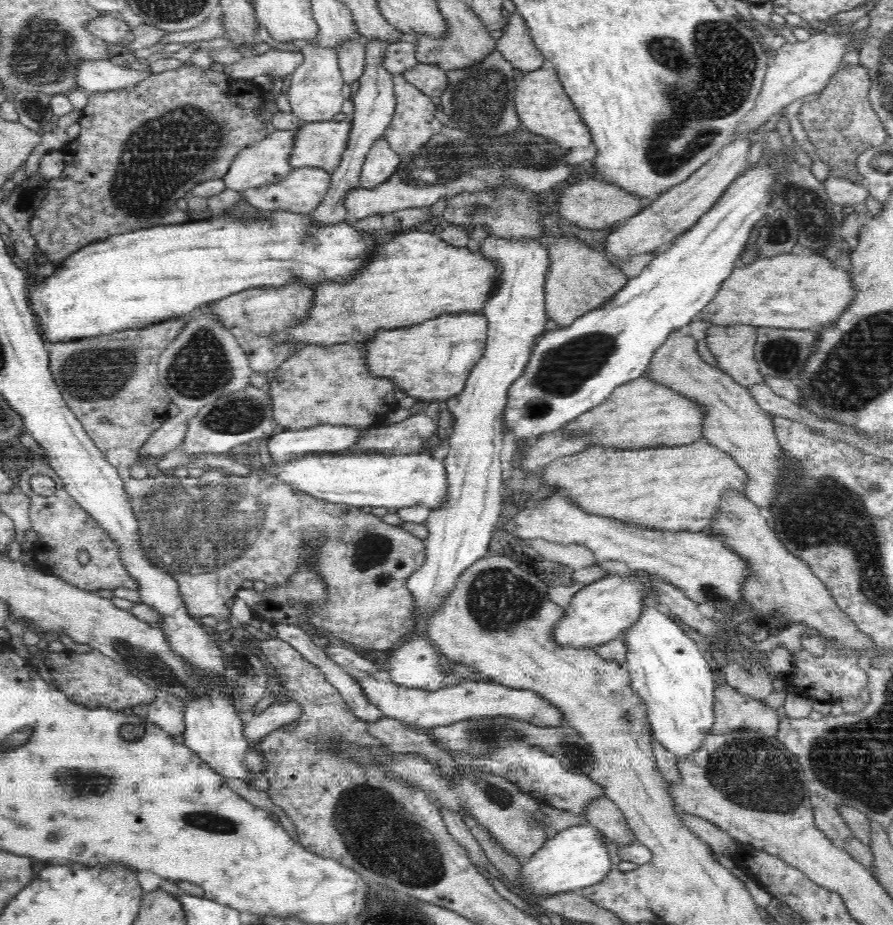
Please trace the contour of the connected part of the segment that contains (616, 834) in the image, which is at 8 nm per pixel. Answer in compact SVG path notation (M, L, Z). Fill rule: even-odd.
M606 796L590 800L587 810L583 813L587 822L596 827L618 846L636 844L634 833L630 830L623 813Z

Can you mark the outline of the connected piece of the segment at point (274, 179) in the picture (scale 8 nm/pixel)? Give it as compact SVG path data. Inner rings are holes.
M301 120L301 126L295 130L276 130L273 134L269 134L264 140L258 140L243 148L232 161L228 172L223 176L226 189L241 194L250 188L258 188L266 186L266 184L276 184L278 181L286 178L293 169L289 163L290 153L293 151L293 144L297 138L300 128L306 124Z

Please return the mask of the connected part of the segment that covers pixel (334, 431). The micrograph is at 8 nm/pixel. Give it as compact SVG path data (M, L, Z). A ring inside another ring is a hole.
M319 424L300 430L285 429L272 435L267 446L272 460L287 461L306 455L339 454L355 444L362 429L344 425Z

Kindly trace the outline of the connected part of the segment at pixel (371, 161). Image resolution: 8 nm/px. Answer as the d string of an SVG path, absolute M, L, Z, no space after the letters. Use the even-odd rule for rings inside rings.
M384 137L376 140L362 165L359 189L374 189L384 184L400 163L401 155L393 151Z

